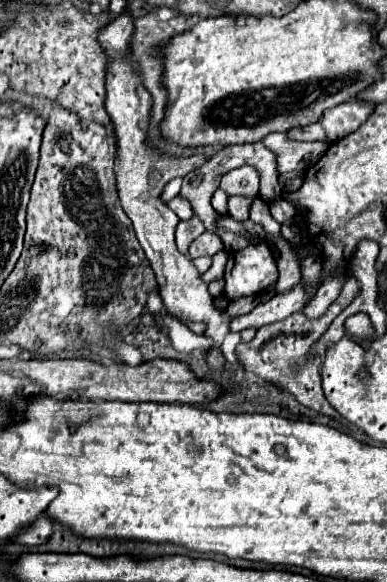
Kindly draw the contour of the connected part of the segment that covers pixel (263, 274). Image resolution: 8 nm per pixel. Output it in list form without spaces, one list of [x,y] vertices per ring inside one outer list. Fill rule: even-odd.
[[[266,243],[250,245],[228,255],[224,273],[224,297],[228,301],[236,301],[240,297],[262,293],[268,285],[276,283],[276,279],[278,269],[270,247]]]

